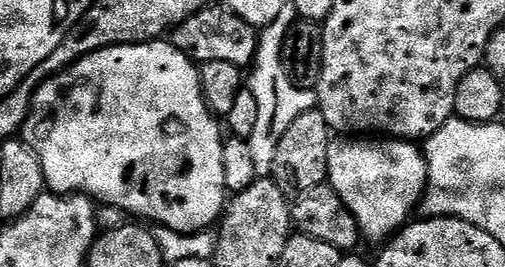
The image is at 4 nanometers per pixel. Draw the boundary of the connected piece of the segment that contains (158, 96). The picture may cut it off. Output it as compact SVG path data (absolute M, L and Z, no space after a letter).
M159 38L148 40L140 44L113 44L111 48L102 48L83 56L81 60L70 65L38 85L34 100L30 104L30 113L23 126L21 135L25 143L35 152L42 164L45 187L54 194L85 194L97 198L103 205L118 207L129 213L131 217L141 218L143 221L155 220L154 224L163 228L170 228L178 233L197 233L219 223L228 203L228 189L225 180L224 137L222 128L217 124L215 113L211 112L206 97L202 95L202 77L199 69L177 48L169 44L169 39Z

